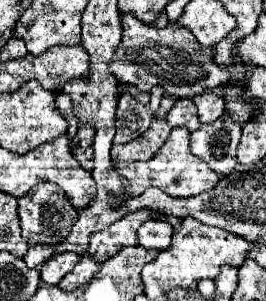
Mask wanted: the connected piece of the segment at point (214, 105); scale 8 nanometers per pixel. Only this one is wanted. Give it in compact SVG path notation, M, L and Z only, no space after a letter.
M205 91L199 97L195 97L193 101L199 109L199 121L201 123L211 123L223 115L223 99L213 91Z

